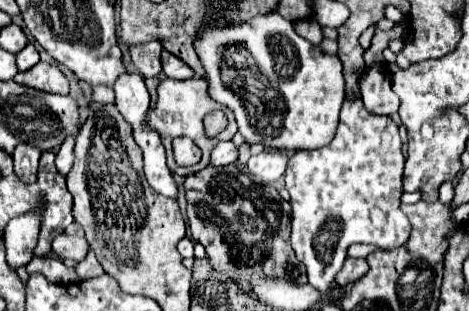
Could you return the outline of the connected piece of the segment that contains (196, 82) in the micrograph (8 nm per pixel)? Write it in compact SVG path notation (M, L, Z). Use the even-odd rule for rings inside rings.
M192 77L192 79L186 79L186 81L164 79L164 81L158 85L156 107L150 109L150 111L146 113L146 123L160 135L162 145L166 147L168 169L170 169L172 173L178 173L178 175L190 175L190 173L194 173L194 171L200 171L200 169L208 167L208 165L210 165L210 151L212 151L212 147L214 147L218 141L228 141L228 139L232 139L232 137L236 135L238 125L236 125L236 121L234 121L232 111L228 109L230 125L228 125L218 137L214 137L214 139L208 139L208 137L206 137L202 119L204 119L210 111L214 111L214 109L224 109L224 105L216 103L216 101L208 95L208 83L206 83L206 79L202 79L202 77ZM182 135L184 135L184 137L190 137L190 139L202 149L202 161L200 161L198 165L194 165L194 167L180 167L180 165L176 165L176 161L174 161L174 157L172 157L170 141L172 141L174 137L182 137Z

